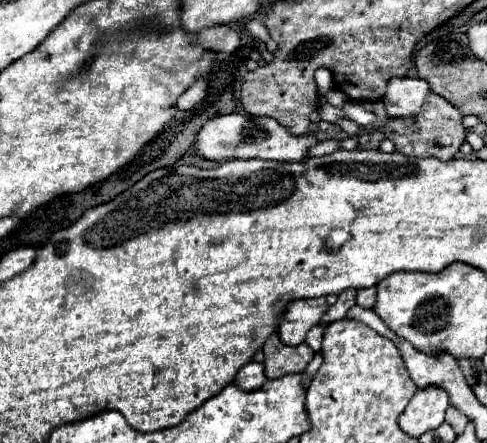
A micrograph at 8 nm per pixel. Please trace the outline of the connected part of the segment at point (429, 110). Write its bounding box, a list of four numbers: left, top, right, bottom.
[384,92,466,162]

